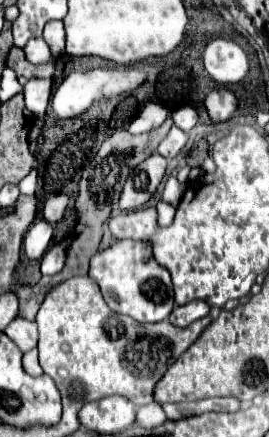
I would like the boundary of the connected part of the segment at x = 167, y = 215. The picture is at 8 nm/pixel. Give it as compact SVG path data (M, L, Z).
M158 201L156 209L158 209L158 223L160 225L170 225L170 221L174 219L174 211L176 209L170 203L166 203L166 201Z

